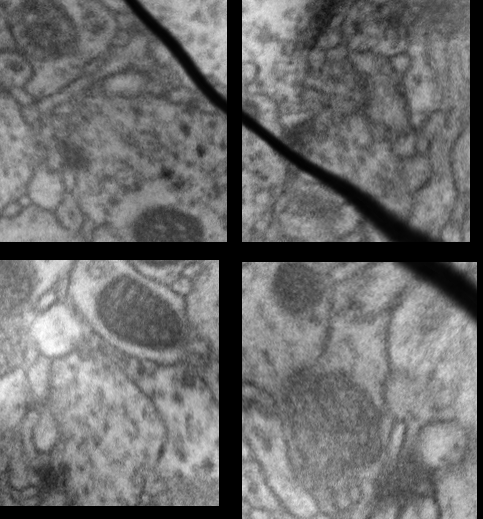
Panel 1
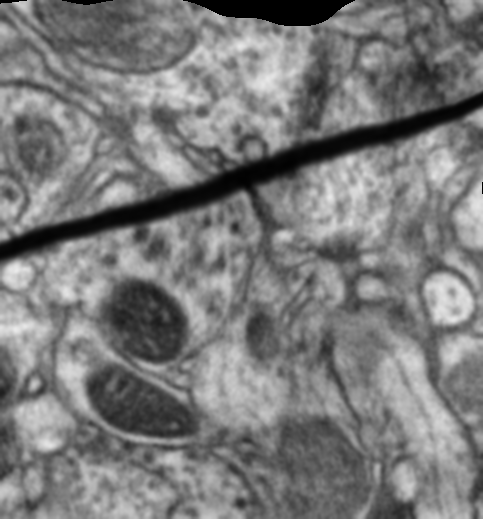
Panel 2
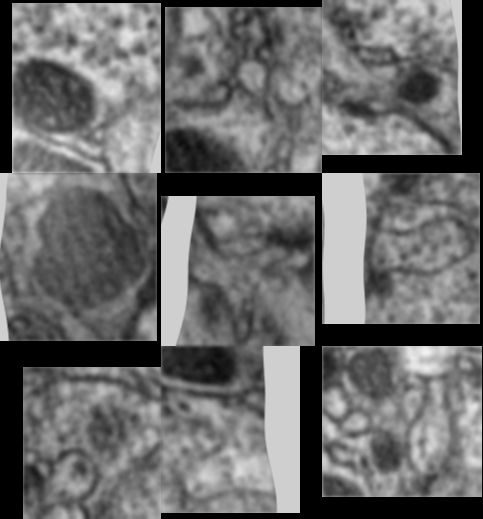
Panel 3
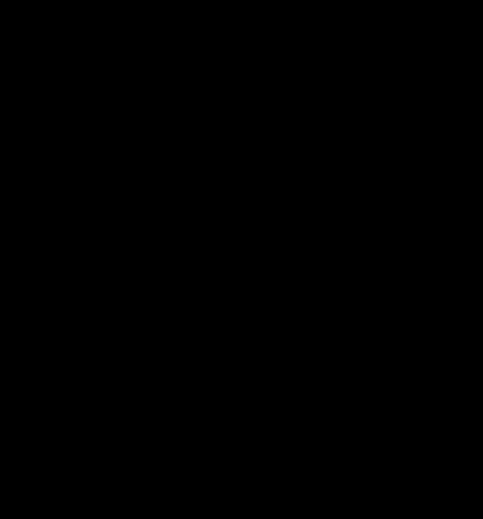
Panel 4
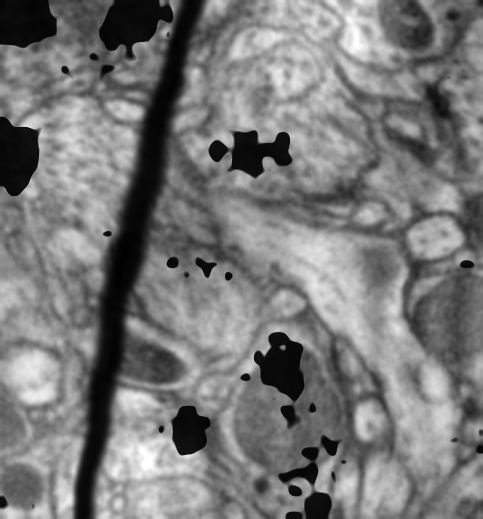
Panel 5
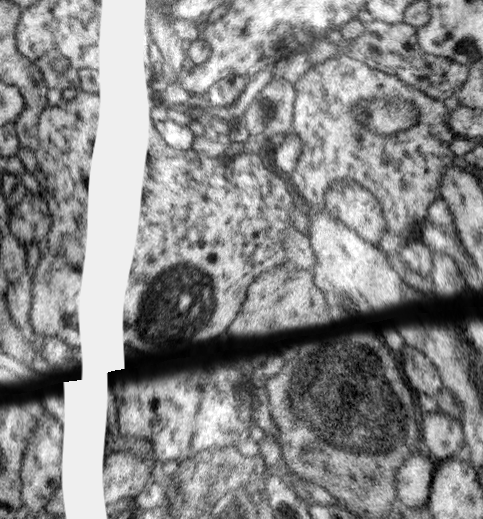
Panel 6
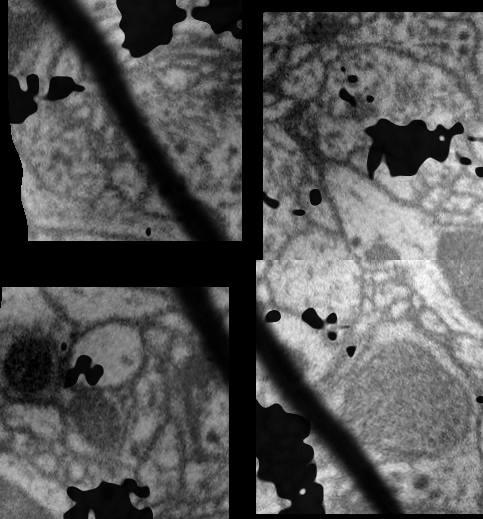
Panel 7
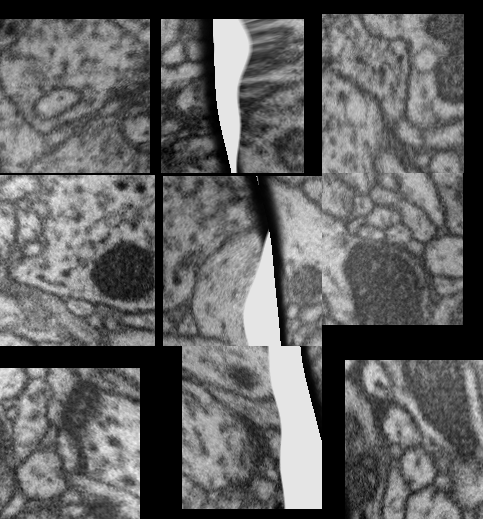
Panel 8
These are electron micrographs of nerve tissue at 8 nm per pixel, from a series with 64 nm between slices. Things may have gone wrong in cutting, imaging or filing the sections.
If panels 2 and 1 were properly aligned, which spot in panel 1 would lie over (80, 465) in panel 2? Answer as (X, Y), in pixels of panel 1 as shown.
(79, 372)

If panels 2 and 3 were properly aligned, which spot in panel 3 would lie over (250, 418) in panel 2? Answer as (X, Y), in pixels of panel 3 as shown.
(23, 191)

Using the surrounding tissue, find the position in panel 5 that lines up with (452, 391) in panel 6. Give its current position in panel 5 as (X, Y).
(374, 374)

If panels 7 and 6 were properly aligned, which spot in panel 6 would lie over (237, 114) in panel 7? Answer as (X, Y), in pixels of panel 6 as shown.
(233, 181)

